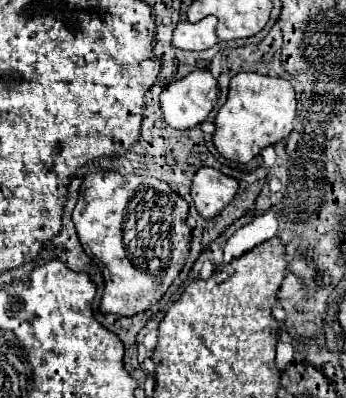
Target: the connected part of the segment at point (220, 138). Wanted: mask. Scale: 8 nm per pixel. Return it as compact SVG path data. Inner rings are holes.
M254 72L236 74L230 82L230 94L226 104L218 110L214 120L216 132L212 142L220 156L246 164L254 156L258 156L266 146L278 144L284 140L294 126L296 118L296 94L288 80L284 78L270 78Z

